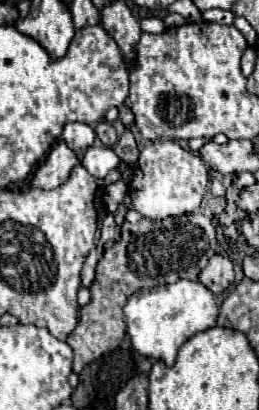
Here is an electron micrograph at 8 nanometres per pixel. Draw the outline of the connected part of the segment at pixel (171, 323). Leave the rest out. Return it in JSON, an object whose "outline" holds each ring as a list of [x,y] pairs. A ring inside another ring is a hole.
{"outline":[[[179,280],[163,288],[139,290],[125,304],[127,334],[131,338],[133,348],[141,356],[163,360],[167,366],[175,364],[177,350],[191,336],[209,330],[217,324],[217,314],[219,308],[215,296],[201,282],[191,282],[191,280]]]}

